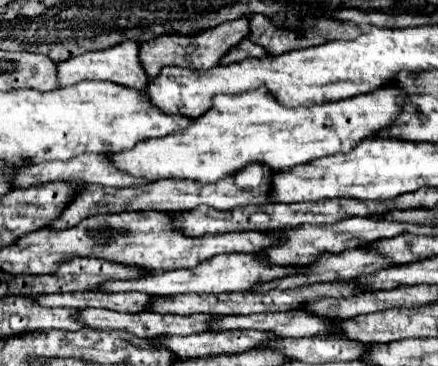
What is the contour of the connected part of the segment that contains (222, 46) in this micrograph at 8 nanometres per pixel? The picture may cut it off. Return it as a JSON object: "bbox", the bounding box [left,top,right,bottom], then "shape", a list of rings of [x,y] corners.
{"bbox":[140,18,248,78],"shape":[[[248,18],[230,20],[210,30],[200,30],[196,34],[162,34],[140,44],[140,62],[150,78],[154,78],[162,66],[172,66],[172,64],[192,70],[208,70],[218,66],[222,56],[246,36],[248,36]]]}

